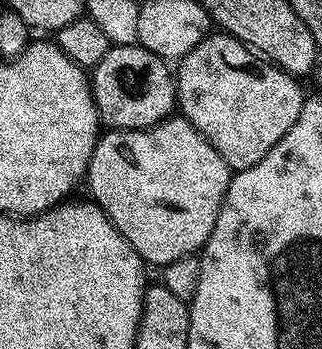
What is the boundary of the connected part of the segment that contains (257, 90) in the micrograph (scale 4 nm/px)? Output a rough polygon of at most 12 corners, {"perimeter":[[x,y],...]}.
{"perimeter":[[207,34],[176,108],[234,172],[300,118],[297,79]]}

